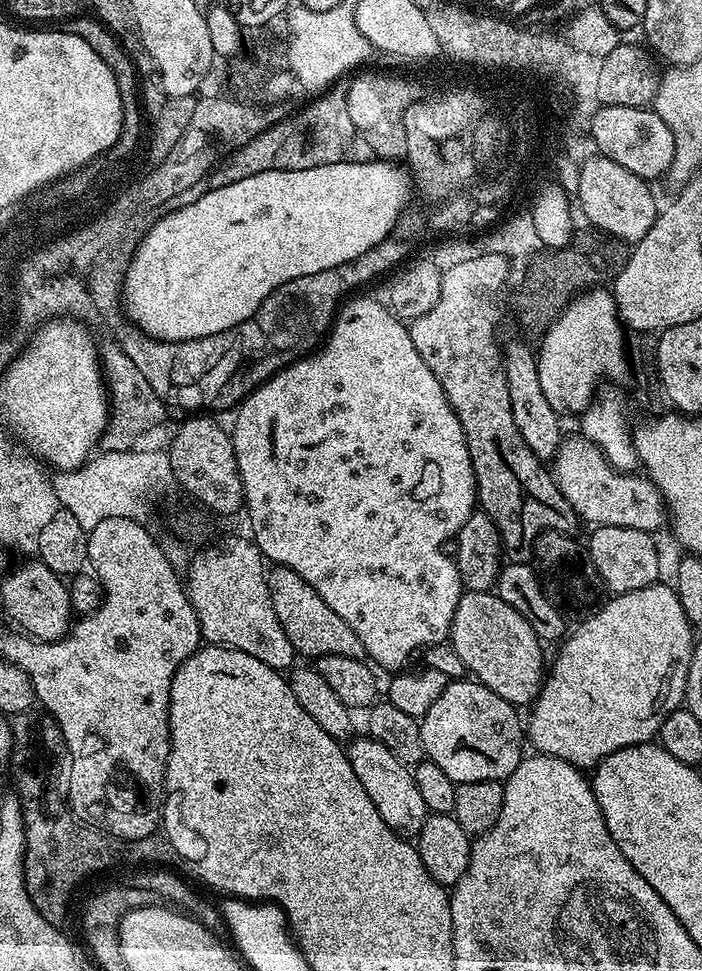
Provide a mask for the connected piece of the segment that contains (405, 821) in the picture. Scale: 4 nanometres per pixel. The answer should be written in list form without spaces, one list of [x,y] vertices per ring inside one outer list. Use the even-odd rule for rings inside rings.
[[[371,738],[363,739],[353,739],[346,748],[350,766],[354,766],[354,774],[358,774],[358,782],[362,782],[366,794],[370,794],[374,810],[382,814],[382,822],[386,822],[386,826],[390,826],[390,830],[394,830],[400,836],[414,838],[422,830],[422,822],[426,822],[430,813],[426,802],[422,802],[418,786],[414,786],[412,768],[398,762],[398,758],[394,758],[394,754],[390,754],[390,750],[382,746],[382,742]]]

